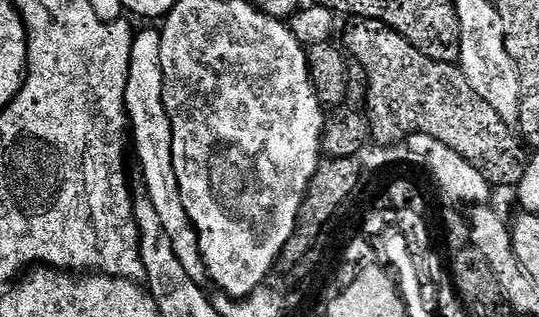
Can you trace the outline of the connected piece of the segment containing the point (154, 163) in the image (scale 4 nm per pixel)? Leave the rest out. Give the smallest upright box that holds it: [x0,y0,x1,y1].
[125,25,207,284]

